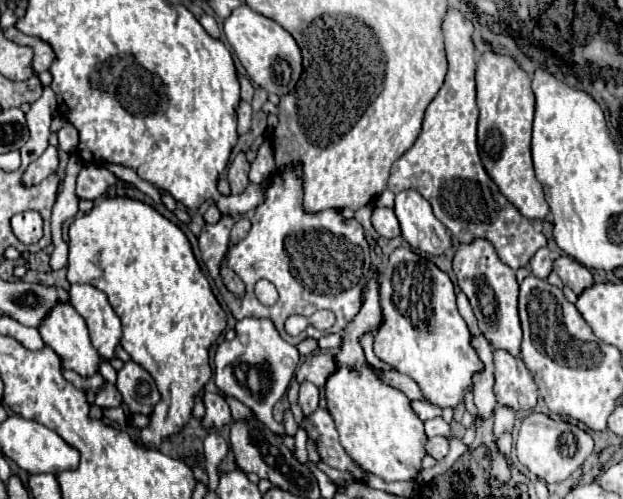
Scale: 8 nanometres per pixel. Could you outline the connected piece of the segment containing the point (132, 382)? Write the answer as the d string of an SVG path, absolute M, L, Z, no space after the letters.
M127 361L117 371L117 389L131 413L151 415L153 405L159 401L153 377L135 361Z

